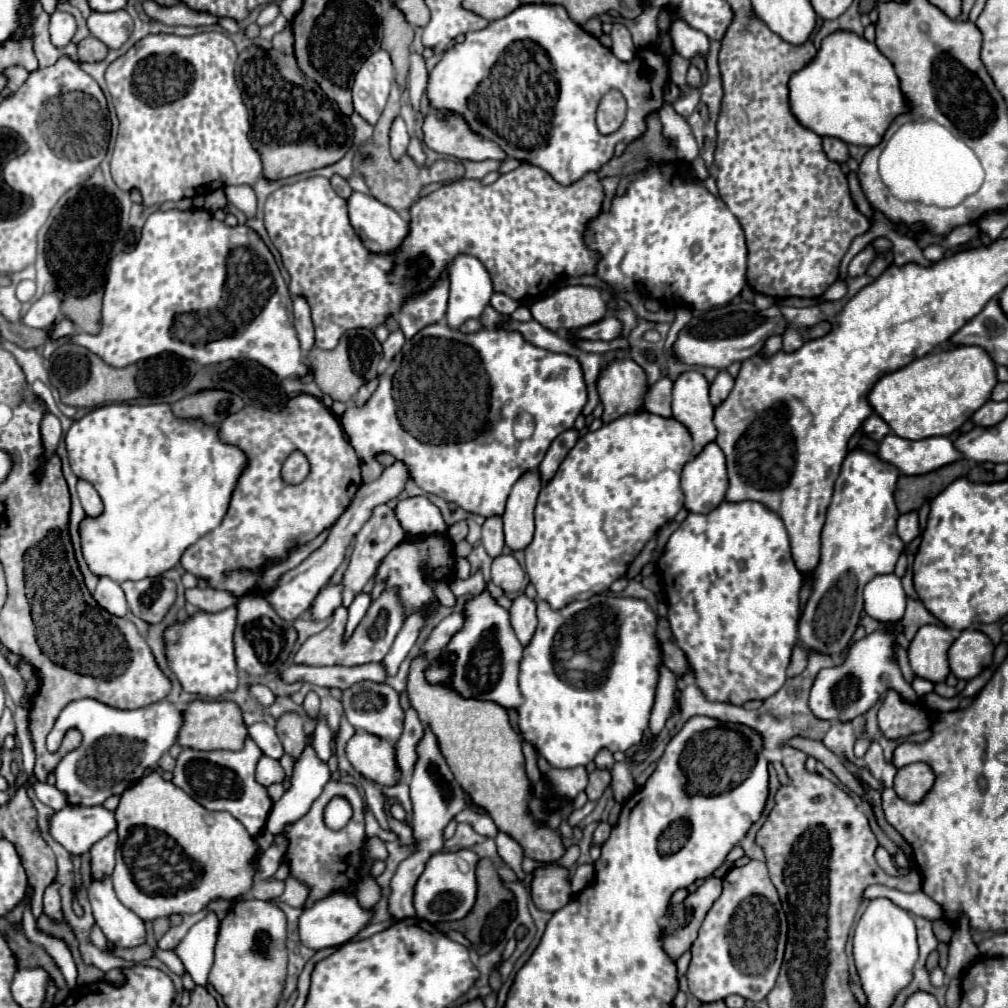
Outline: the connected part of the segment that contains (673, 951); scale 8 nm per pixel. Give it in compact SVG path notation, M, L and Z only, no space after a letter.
M708 877L704 885L700 885L694 893L690 893L682 903L672 907L672 921L666 939L664 949L666 953L676 961L686 949L692 947L698 929L710 909L710 905L720 897L722 893L722 879Z

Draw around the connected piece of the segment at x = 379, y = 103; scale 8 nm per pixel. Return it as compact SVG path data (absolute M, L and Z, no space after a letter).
M382 49L378 53L372 53L356 73L352 85L354 111L370 125L374 125L374 121L378 121L378 117L382 115L392 81L394 67L390 55Z

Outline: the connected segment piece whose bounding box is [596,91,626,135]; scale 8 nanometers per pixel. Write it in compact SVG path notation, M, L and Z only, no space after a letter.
M608 91L602 101L600 101L600 107L598 107L598 117L596 117L596 123L598 123L598 129L600 133L609 135L617 131L618 129L606 129L606 125L614 125L612 121L612 113L614 111L626 111L626 101L622 97L622 93L618 91Z

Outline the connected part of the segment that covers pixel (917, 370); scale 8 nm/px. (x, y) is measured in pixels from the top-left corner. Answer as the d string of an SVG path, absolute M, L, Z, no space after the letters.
M956 345L928 353L888 373L874 385L868 399L874 413L878 413L898 437L916 441L934 435L952 435L990 399L996 383L996 363L986 349Z

